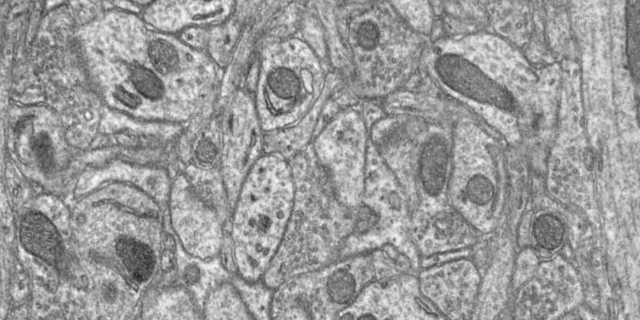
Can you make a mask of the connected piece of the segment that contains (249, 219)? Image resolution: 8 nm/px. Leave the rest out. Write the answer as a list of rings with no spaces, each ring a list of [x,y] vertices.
[[[263,153],[246,176],[231,220],[237,273],[245,281],[255,283],[262,279],[283,239],[294,196],[295,186],[288,160],[281,155]]]

